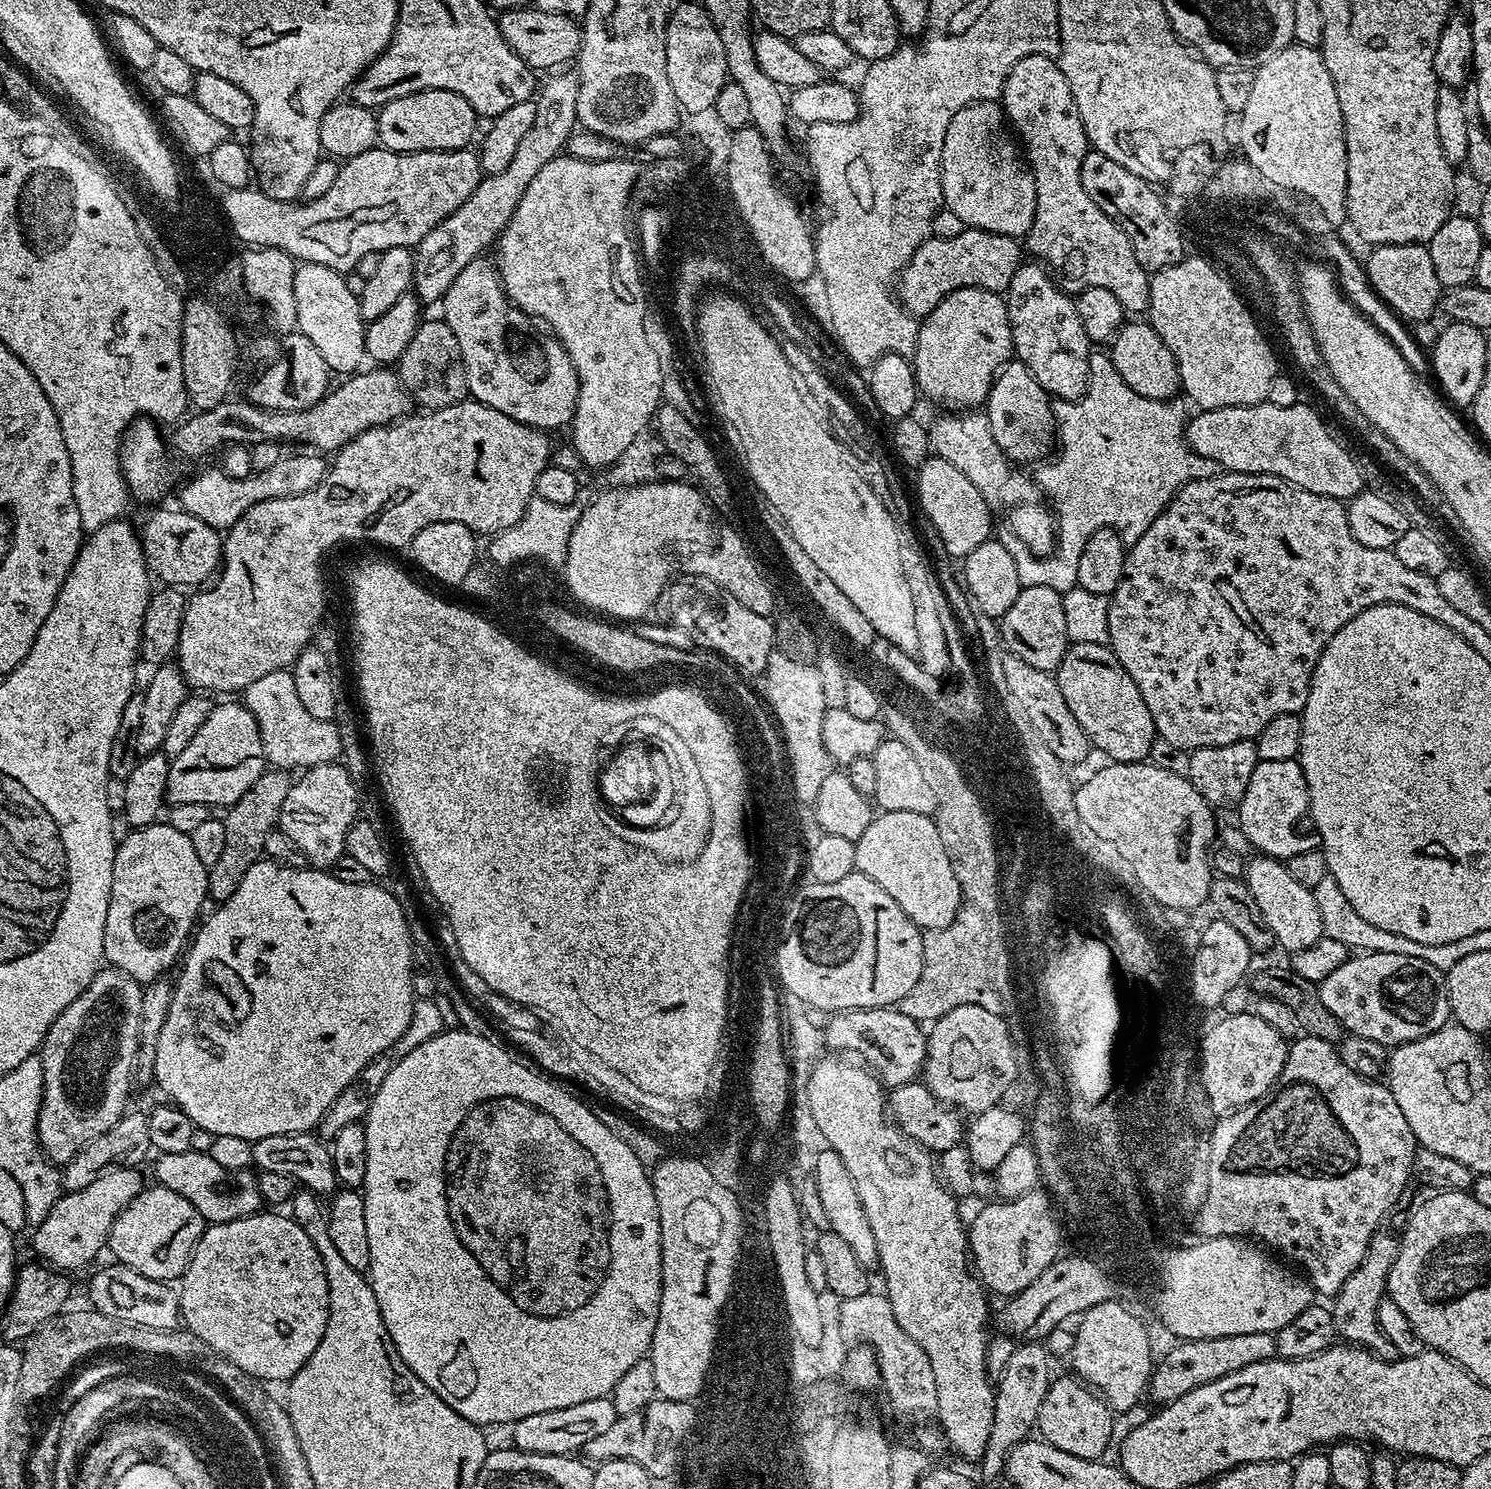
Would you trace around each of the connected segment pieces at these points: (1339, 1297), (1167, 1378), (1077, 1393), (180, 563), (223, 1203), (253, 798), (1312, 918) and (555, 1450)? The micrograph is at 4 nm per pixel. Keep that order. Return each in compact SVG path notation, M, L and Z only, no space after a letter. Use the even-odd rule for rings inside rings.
M1378 1230L1372 1235L1370 1246L1366 1250L1366 1258L1362 1258L1358 1270L1354 1270L1350 1278L1346 1278L1346 1282L1342 1284L1342 1290L1336 1292L1330 1307L1336 1334L1341 1341L1366 1348L1383 1360L1395 1360L1398 1356L1395 1346L1388 1341L1386 1334L1382 1334L1378 1326L1378 1302L1386 1299L1390 1266L1394 1266L1394 1258L1400 1246L1395 1231L1393 1233L1384 1231Z
M1271 1332L1258 1334L1230 1334L1222 1338L1206 1338L1205 1340L1186 1340L1175 1345L1164 1357L1159 1357L1153 1367L1150 1381L1150 1396L1163 1406L1182 1398L1190 1390L1202 1386L1206 1382L1214 1382L1226 1374L1234 1374L1234 1370L1242 1370L1242 1366L1250 1366L1254 1362L1271 1360L1276 1356L1276 1337Z
M1057 1375L1049 1383L1046 1398L1042 1398L1042 1406L1038 1410L1036 1428L1047 1444L1058 1446L1058 1450L1066 1450L1066 1454L1074 1454L1074 1458L1101 1459L1112 1440L1114 1413L1105 1404L1103 1396L1075 1375L1067 1375Z
M173 508L158 509L145 522L144 532L142 528L144 560L148 564L149 573L155 579L157 576L165 585L181 590L207 585L217 575L222 563L221 533L206 526L202 518L194 518L194 514Z
M193 1150L182 1154L159 1153L156 1160L156 1180L159 1187L182 1194L202 1214L208 1224L234 1222L261 1211L262 1201L255 1175L244 1168L228 1169L220 1160Z
M265 770L257 778L254 786L238 798L223 813L222 819L226 826L226 846L222 849L222 855L218 857L218 862L208 870L208 896L216 899L216 902L223 902L238 890L238 882L254 866L257 860L264 856L264 843L266 834L270 834L277 827L282 810L282 802L286 802L286 794L291 790L294 783L293 777L284 770Z
M1263 854L1255 858L1257 860L1247 861L1246 883L1250 894L1254 894L1254 902L1258 902L1258 910L1262 910L1262 918L1266 918L1266 926L1270 926L1274 934L1276 944L1284 947L1288 954L1306 950L1306 946L1314 946L1324 931L1312 889L1300 885L1281 861Z
M608 1396L590 1398L590 1402L578 1402L578 1406L562 1406L562 1410L546 1410L542 1414L530 1414L511 1425L511 1443L522 1452L543 1452L545 1456L566 1456L575 1453L588 1439L605 1433L615 1422L616 1411Z

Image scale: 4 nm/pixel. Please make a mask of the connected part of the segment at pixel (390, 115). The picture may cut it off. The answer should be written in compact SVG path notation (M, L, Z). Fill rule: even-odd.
M427 88L386 102L376 112L376 121L379 147L392 152L453 152L471 145L472 135L473 140L477 135L478 117L462 94Z

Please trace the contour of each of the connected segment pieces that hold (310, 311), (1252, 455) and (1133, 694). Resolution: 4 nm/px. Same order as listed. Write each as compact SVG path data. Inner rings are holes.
M301 263L294 274L294 306L296 307L296 328L302 334L306 334L310 342L314 342L318 354L322 354L322 362L326 362L329 370L333 373L352 374L363 365L360 363L365 363L364 329L366 321L360 313L360 298L350 294L341 273L335 272L330 266Z
M1267 402L1263 404L1251 404L1250 406L1234 406L1233 408L1206 408L1195 413L1197 416L1192 416L1187 421L1187 442L1189 447L1193 449L1202 458L1212 459L1214 463L1218 464L1221 469L1230 472L1245 472L1246 474L1266 474L1267 476L1277 476L1286 482L1290 482L1294 486L1298 486L1302 490L1310 490L1310 494L1322 494L1329 496L1341 502L1347 502L1353 496L1357 496L1359 492L1365 491L1366 484L1364 484L1364 472L1360 469L1360 464L1354 457L1348 453L1348 448L1344 444L1340 444L1340 440L1331 432L1330 429L1324 425L1324 420L1311 408L1307 402L1301 402L1294 406L1274 406Z
M1094 642L1073 643L1064 653L1064 660L1054 673L1058 690L1070 706L1070 714L1078 718L1078 726L1088 736L1089 745L1096 748L1109 761L1117 764L1138 764L1149 759L1152 743L1157 743L1154 718L1134 686L1134 678L1126 674L1122 662L1107 644Z

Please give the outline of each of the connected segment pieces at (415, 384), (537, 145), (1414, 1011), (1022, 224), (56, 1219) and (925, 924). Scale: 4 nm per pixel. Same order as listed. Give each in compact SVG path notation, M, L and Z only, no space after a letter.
M443 318L421 319L420 325L414 330L414 338L410 338L410 346L402 350L398 375L400 385L419 407L421 404L421 409L445 408L469 399L462 350L458 350L458 338L454 338L454 330L450 330Z
M560 74L545 75L548 76L545 80L543 77L534 96L534 122L530 130L526 130L522 142L518 142L518 151L514 153L514 158L510 158L506 168L493 176L485 175L474 194L470 194L470 198L466 198L454 214L434 226L434 230L430 230L430 234L426 234L426 238L416 245L412 288L425 305L435 300L437 303L468 263L477 259L483 253L480 251L499 237L522 200L522 194L526 194L526 186L530 186L531 179L538 174L538 170L542 170L542 166L546 166L546 162L565 151L568 139L577 127L575 115L570 114L570 102L576 99L578 80L575 75L556 75Z
M1366 952L1353 955L1318 987L1326 1010L1330 1010L1330 1014L1334 1014L1334 1018L1338 1018L1338 1022L1351 1035L1374 1038L1374 1042L1382 1042L1386 1046L1410 1043L1434 1034L1449 1023L1452 1015L1446 990L1446 973L1438 966L1430 966L1430 962L1422 962L1422 958L1410 958L1406 954Z
M980 101L954 114L947 126L940 159L943 205L962 219L965 227L1021 239L1036 217L1036 180L1009 133L1007 117L997 101Z
M139 1167L111 1168L94 1178L90 1186L82 1186L77 1192L64 1192L54 1202L46 1220L32 1232L32 1248L41 1256L39 1259L45 1265L65 1270L80 1268L90 1263L100 1251L103 1253L116 1216L145 1187L146 1181L140 1177L140 1171Z
M880 812L856 842L856 871L868 876L921 930L950 926L958 914L960 886L931 815Z

